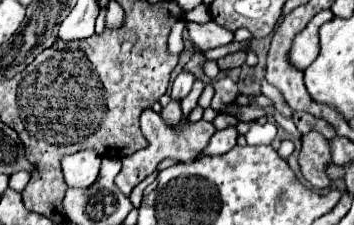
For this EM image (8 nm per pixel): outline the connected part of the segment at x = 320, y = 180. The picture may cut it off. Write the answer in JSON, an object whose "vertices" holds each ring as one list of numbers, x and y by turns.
{"vertices":[[310,131,302,137,298,163,302,167,302,175,312,181,314,187,326,187,332,183,326,175,326,163,330,163,330,147,320,133]]}

